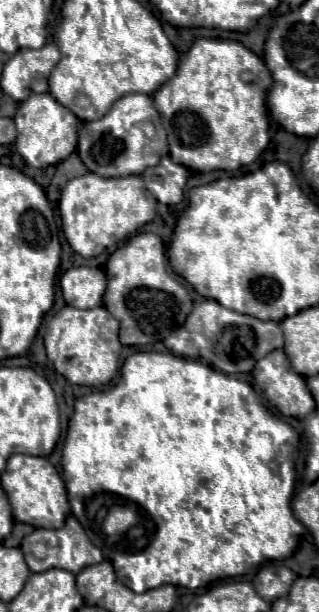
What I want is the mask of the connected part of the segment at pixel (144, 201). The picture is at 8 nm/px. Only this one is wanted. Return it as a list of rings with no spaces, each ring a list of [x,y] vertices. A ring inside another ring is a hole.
[[[86,173],[66,183],[58,209],[70,247],[82,257],[96,257],[104,249],[110,249],[124,241],[128,235],[136,233],[142,225],[150,223],[156,213],[156,199],[148,195],[140,175],[100,177],[96,173]]]

